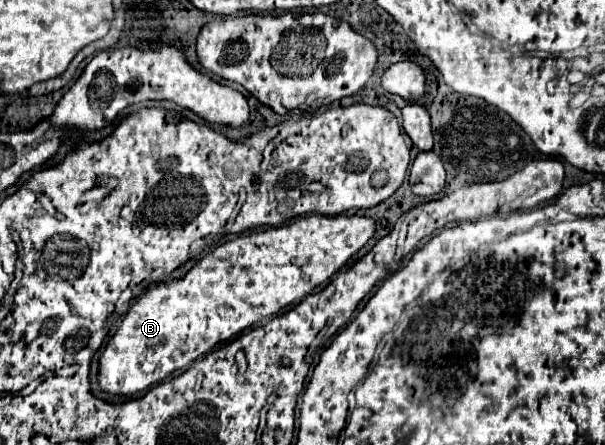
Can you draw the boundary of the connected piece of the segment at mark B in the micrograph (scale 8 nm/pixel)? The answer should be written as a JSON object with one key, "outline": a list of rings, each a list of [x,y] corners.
{"outline":[[[306,215],[294,223],[238,235],[232,241],[216,245],[182,279],[164,281],[152,287],[130,307],[120,329],[108,341],[100,357],[100,387],[112,395],[134,395],[166,379],[170,373],[186,369],[214,345],[228,341],[258,321],[280,313],[292,303],[302,301],[312,293],[312,289],[326,283],[340,267],[344,267],[346,261],[374,235],[374,229],[376,225],[370,217]]]}

